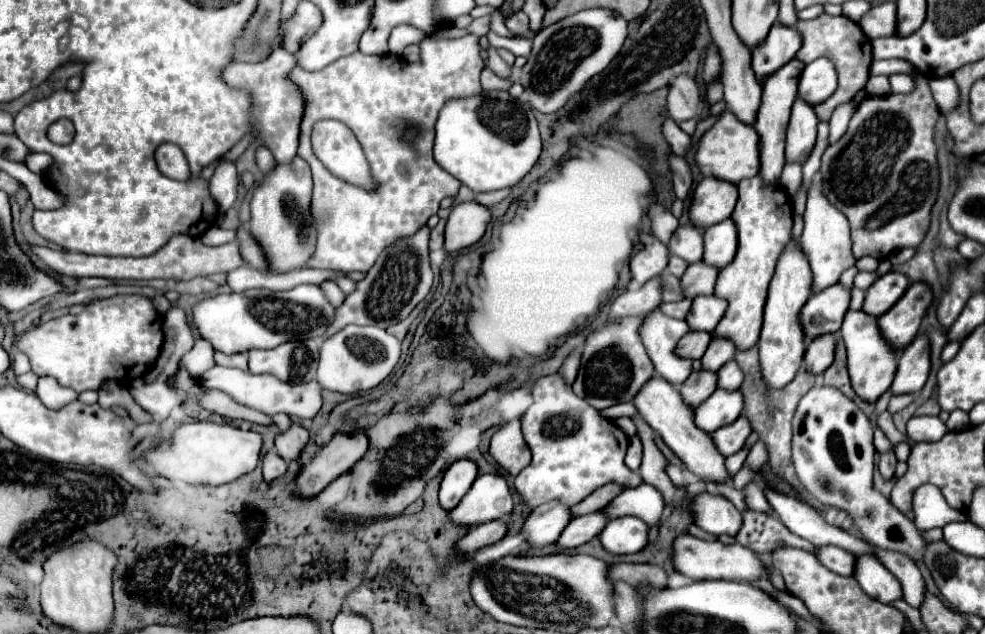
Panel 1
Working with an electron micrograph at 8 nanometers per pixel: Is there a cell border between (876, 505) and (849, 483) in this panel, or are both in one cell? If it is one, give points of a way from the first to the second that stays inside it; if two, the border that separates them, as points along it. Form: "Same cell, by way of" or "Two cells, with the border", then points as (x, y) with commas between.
Same cell, by way of (863, 496)

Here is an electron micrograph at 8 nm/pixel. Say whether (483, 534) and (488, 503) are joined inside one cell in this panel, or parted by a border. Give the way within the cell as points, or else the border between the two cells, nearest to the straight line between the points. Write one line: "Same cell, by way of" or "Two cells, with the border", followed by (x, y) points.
Two cells, with the border (470, 527), (475, 527), (479, 524), (484, 524), (485, 522), (499, 520), (499, 518), (507, 519)

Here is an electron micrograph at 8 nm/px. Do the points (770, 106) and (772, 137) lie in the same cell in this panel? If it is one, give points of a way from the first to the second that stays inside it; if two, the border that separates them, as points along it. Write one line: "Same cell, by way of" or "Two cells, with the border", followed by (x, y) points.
Same cell, by way of (776, 122)

